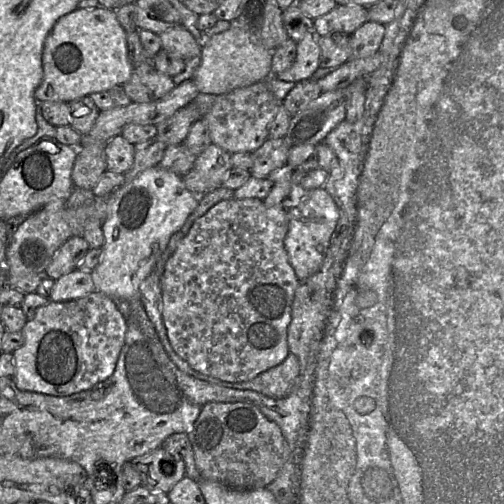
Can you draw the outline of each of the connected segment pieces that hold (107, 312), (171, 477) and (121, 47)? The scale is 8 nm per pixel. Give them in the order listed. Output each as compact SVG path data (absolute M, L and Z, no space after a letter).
M98 291L77 300L49 301L36 311L32 319L27 319L21 331L23 344L12 353L15 365L12 380L21 391L52 396L69 396L91 389L113 374L125 342L127 326L128 320L115 301Z
M162 447L134 458L130 464L140 474L141 486L153 492L168 493L186 476L184 464Z
M105 7L77 8L60 17L44 43L43 80L35 98L69 103L90 94L107 91L126 83L133 72L128 57L126 31L116 13Z

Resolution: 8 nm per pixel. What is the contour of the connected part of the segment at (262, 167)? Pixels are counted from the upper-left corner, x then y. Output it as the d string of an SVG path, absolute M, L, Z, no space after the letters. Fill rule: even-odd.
M267 138L264 144L253 152L251 176L267 178L275 169L286 165L290 148L283 138Z

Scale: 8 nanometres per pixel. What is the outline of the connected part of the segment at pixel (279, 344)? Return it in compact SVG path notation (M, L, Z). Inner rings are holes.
M232 198L217 203L203 216L196 219L187 235L178 243L176 250L166 262L164 272L161 276L162 320L174 351L194 370L226 382L244 382L277 366L290 353L287 343L288 326L292 319L292 302L300 281L289 262L284 246L288 227L288 209L278 206L267 207L263 200L258 198Z

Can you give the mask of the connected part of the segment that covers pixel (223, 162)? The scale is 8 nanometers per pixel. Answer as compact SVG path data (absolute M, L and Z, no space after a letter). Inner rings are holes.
M211 143L196 157L193 170L204 176L209 191L222 186L225 173L232 168L231 154Z

